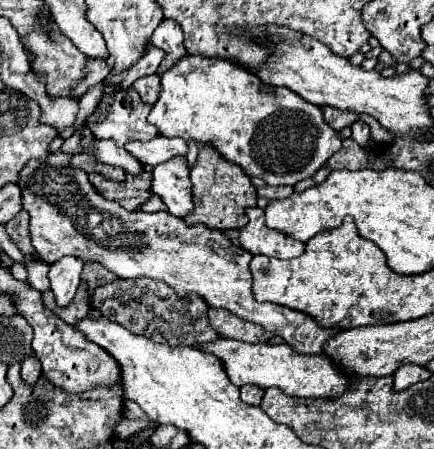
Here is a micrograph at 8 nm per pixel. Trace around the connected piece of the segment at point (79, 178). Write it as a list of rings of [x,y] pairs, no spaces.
[[[58,149],[50,151],[44,161],[32,159],[28,161],[20,175],[18,175],[18,187],[22,189],[22,209],[30,215],[28,229],[32,237],[32,247],[46,263],[56,263],[64,255],[80,257],[82,261],[98,261],[114,275],[126,279],[134,277],[152,277],[160,279],[166,285],[170,285],[180,297],[186,293],[198,293],[210,307],[224,307],[236,317],[242,317],[244,321],[262,325],[266,331],[276,333],[284,337],[284,341],[294,347],[298,353],[318,355],[322,353],[322,347],[330,335],[334,335],[338,329],[322,329],[310,315],[302,315],[300,311],[292,311],[282,305],[274,303],[258,303],[252,295],[252,275],[248,269],[248,263],[252,259],[246,249],[232,245],[232,241],[222,233],[214,231],[202,225],[188,227],[184,221],[178,221],[176,217],[170,217],[170,213],[146,213],[146,211],[126,211],[120,207],[118,201],[110,201],[102,197],[88,181],[88,175],[82,169],[76,169],[70,165],[70,153]]]

